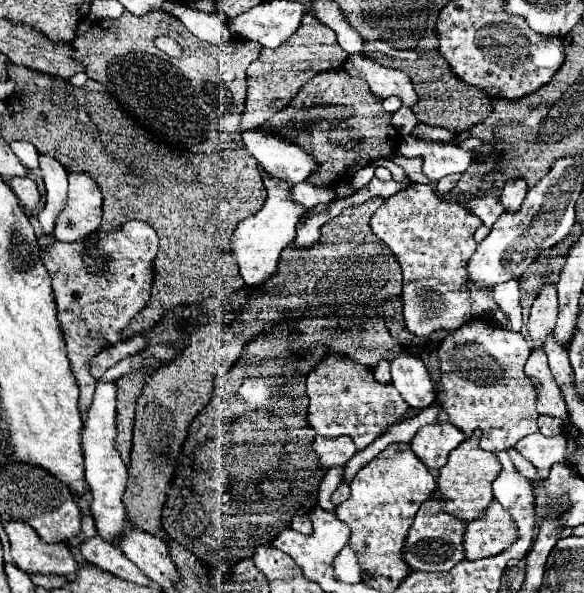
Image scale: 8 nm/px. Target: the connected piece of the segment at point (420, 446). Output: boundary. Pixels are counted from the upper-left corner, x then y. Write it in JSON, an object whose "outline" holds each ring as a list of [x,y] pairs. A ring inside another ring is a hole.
{"outline":[[[435,423],[423,425],[415,439],[411,441],[417,457],[427,465],[427,469],[437,471],[447,461],[447,453],[455,449],[463,441],[463,433],[451,423]],[[433,437],[433,439],[431,439]]]}

